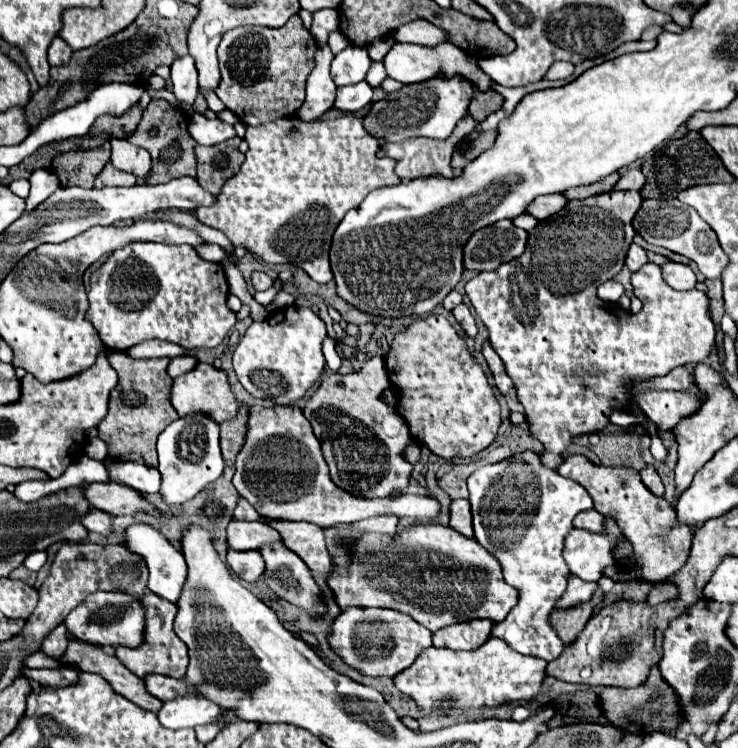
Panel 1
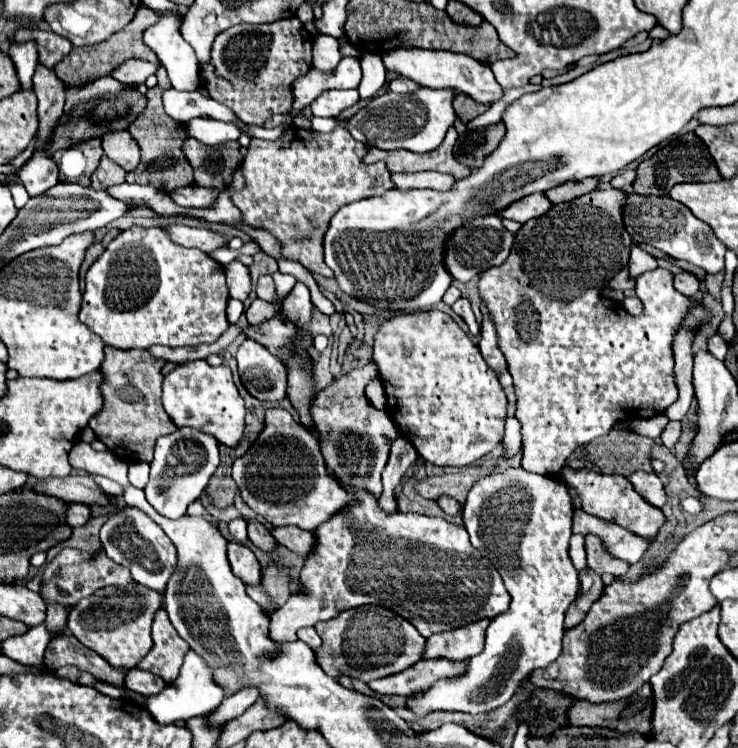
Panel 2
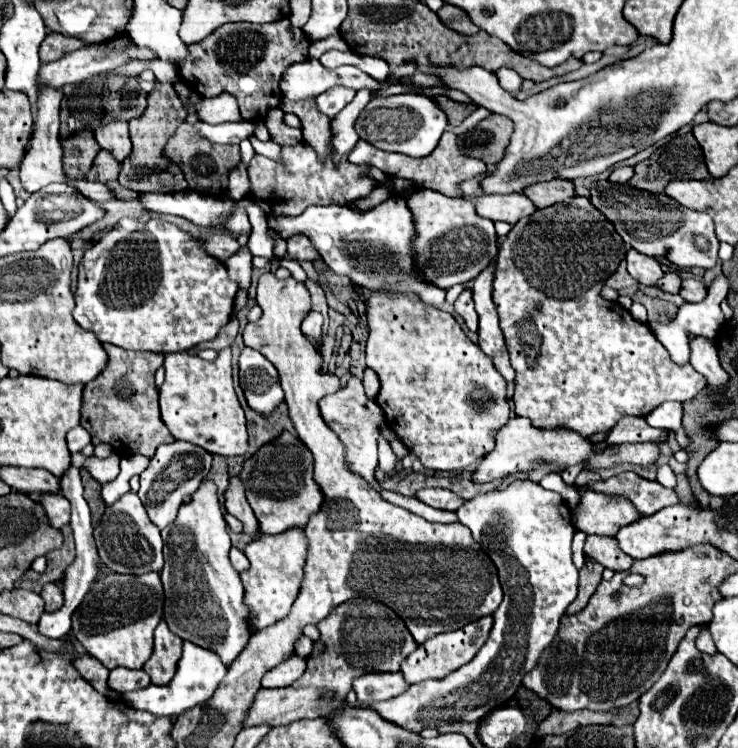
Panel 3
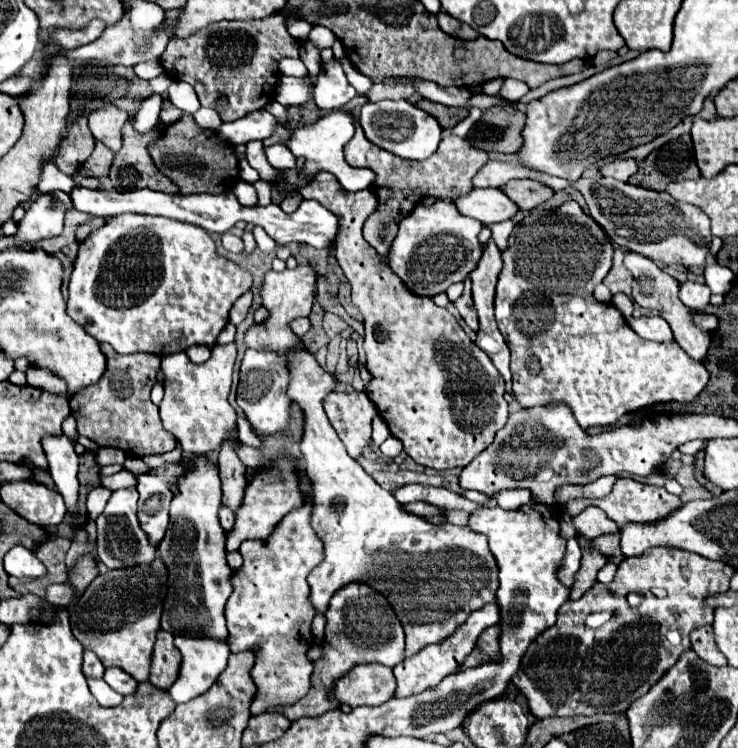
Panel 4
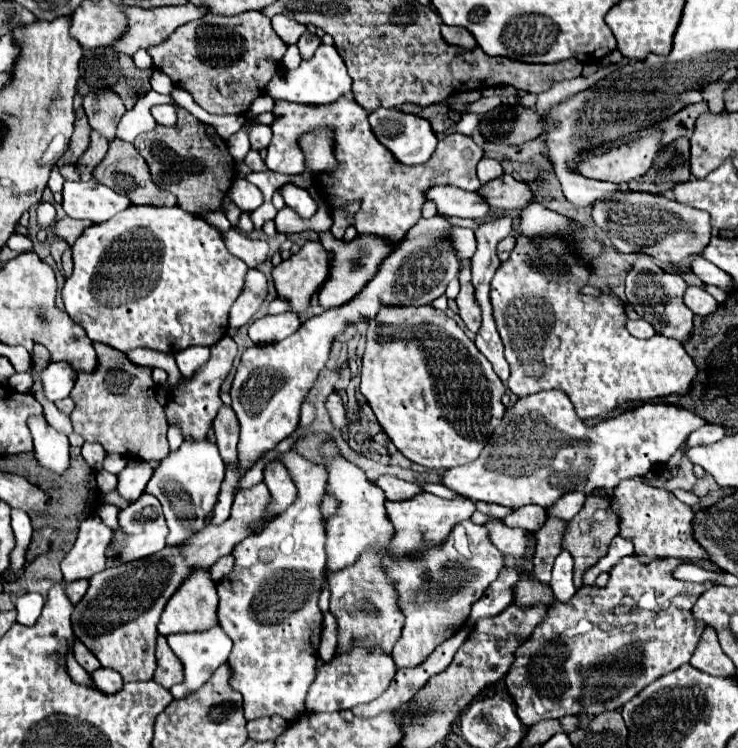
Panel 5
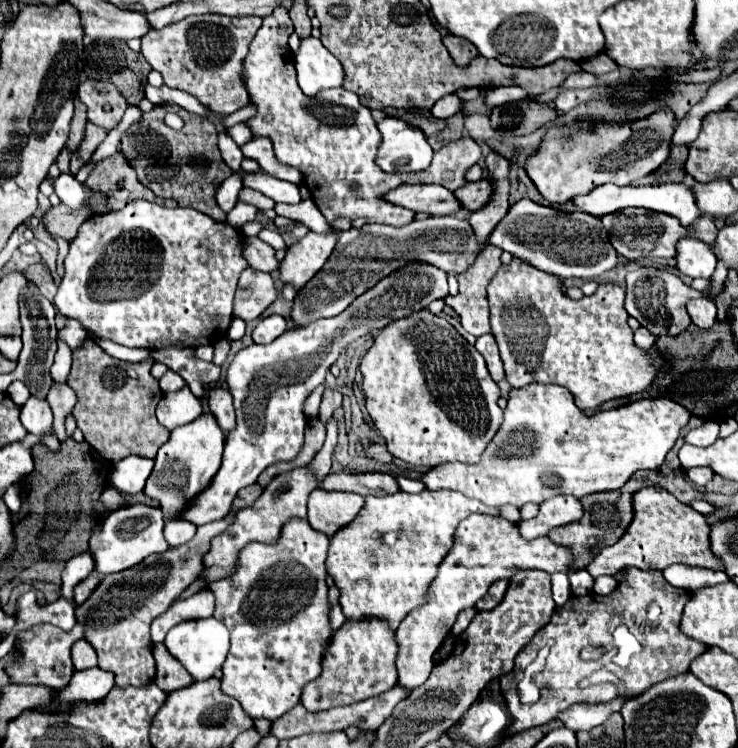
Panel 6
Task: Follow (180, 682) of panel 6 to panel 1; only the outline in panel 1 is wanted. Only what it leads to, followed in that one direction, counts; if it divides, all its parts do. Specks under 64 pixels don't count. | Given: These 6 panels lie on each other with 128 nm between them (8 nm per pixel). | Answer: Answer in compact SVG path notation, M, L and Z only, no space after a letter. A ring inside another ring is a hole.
M148 594L142 598L146 608L146 634L144 642L138 648L116 648L116 658L128 666L130 672L134 672L138 678L144 678L146 674L164 674L170 678L184 678L188 668L188 648L186 644L176 636L172 622L176 616L176 606L156 594Z

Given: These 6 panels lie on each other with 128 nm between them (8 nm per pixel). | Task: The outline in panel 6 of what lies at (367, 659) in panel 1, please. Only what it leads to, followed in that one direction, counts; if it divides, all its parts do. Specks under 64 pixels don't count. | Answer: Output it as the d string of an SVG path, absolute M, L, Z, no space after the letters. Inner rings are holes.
M422 490L418 494L396 492L392 496L382 496L382 498L368 496L358 518L330 538L326 570L328 574L332 574L334 584L340 588L340 606L344 616L352 620L362 620L370 616L384 618L390 622L390 628L396 630L410 610L426 604L428 586L434 580L440 562L454 544L454 534L458 524L474 512L500 516L498 508L484 506L478 500L466 498L464 494L450 490L436 490L436 492Z

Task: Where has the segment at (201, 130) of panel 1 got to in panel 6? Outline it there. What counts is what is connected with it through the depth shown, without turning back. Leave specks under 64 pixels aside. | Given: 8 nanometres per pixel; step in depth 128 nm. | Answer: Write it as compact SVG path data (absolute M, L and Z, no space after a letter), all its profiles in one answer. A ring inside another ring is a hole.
M252 138L240 150L242 150L242 154L246 158L258 162L258 166L262 168L262 172L272 174L276 178L284 178L284 180L294 182L294 184L302 184L302 176L300 176L300 172L296 168L292 168L288 164L276 162L274 148L272 148L272 142L268 138Z

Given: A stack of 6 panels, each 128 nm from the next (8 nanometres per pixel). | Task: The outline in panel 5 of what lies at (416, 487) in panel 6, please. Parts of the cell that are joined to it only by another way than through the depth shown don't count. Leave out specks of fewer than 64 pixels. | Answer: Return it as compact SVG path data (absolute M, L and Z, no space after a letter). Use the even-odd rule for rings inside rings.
M426 483L426 484L423 484L422 487L425 492L428 492L446 499L452 499L456 496L460 496L459 494L456 494L454 491L446 488L442 484Z

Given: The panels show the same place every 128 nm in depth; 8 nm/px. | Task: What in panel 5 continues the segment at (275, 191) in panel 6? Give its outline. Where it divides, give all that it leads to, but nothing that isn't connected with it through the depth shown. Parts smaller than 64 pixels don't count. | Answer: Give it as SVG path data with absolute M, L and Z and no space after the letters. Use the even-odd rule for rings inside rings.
M286 184L280 188L280 194L286 202L286 206L290 206L294 212L298 212L302 218L310 218L316 212L316 202L308 196L306 190L296 188L292 184Z

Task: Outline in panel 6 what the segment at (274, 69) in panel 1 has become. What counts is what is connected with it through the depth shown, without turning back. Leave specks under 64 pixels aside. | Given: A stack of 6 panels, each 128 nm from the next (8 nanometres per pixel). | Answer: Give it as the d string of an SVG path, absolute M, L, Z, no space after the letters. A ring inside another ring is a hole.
M220 14L188 16L162 30L150 30L142 38L142 56L158 70L164 84L196 96L212 112L228 116L248 104L248 92L242 80L242 62L248 46L262 26L262 18L230 18Z

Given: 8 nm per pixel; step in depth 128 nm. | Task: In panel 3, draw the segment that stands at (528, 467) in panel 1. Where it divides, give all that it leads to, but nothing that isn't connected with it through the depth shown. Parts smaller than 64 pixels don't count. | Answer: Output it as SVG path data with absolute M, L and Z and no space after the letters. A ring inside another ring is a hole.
M516 480L506 490L478 494L476 498L464 502L464 506L458 508L456 514L458 520L470 528L474 540L488 552L488 556L496 564L500 584L504 590L504 600L498 606L498 610L492 614L494 626L490 630L486 644L468 664L454 670L444 680L426 680L410 686L408 692L402 692L396 698L376 702L372 706L364 706L380 712L384 720L408 732L420 732L424 728L440 728L452 722L478 722L488 712L492 712L492 708L506 704L516 694L522 676L536 666L542 650L552 644L558 632L560 618L578 592L578 570L572 562L572 552L570 552L570 544L576 528L572 524L572 510L568 508L568 504L562 500L560 494L544 490L540 484L530 480Z

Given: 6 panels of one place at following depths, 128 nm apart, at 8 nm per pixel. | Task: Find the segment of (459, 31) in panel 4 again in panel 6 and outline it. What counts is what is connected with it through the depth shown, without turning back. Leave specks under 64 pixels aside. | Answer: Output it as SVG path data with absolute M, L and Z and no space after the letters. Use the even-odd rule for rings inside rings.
M446 34L446 36L444 36L444 46L448 48L452 60L454 60L458 66L468 66L468 64L478 56L476 46L472 46L468 40L458 38L458 36L452 36L452 34Z

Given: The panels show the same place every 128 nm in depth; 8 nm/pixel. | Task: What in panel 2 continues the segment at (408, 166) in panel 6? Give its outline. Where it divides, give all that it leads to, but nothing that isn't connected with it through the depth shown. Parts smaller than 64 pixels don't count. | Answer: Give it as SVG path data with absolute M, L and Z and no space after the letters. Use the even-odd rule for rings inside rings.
M420 88L414 94L396 94L386 92L378 98L368 100L364 108L360 108L352 118L346 120L348 132L366 146L376 146L382 150L410 150L416 154L436 150L448 128L456 120L456 112L452 108L454 90L428 90ZM312 118L312 130L316 132L332 132L340 124L340 118Z

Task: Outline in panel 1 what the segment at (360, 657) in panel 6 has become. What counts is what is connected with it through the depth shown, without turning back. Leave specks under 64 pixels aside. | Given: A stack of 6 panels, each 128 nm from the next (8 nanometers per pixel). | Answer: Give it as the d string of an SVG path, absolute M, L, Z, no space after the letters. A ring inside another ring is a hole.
M490 638L486 644L482 644L476 650L470 650L470 652L456 652L456 650L448 650L448 648L430 646L416 658L416 662L410 668L396 674L392 678L392 682L402 694L410 696L424 710L432 710L432 708L478 708L478 710L482 710L482 708L498 708L502 704L530 700L534 694L540 692L542 680L546 678L544 668L546 668L544 660L532 658L532 656L522 656L522 654L514 652L506 642L502 642L498 638Z

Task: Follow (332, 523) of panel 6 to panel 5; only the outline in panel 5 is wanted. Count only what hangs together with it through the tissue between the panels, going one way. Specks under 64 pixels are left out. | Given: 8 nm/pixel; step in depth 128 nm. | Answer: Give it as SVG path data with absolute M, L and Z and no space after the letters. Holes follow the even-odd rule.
M326 492L326 494L322 496L322 502L320 502L322 518L324 518L324 520L328 520L330 516L334 516L334 514L336 514L336 510L338 510L338 506L340 506L340 504L338 504L338 500Z

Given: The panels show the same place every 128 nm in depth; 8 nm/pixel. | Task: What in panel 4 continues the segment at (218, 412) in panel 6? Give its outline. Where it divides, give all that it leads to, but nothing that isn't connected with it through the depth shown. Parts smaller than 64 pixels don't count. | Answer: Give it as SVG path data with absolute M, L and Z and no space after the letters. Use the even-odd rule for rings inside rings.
M230 432L230 438L224 440L218 456L220 478L222 478L222 506L230 510L238 510L244 498L246 488L246 466L236 454L236 432Z

